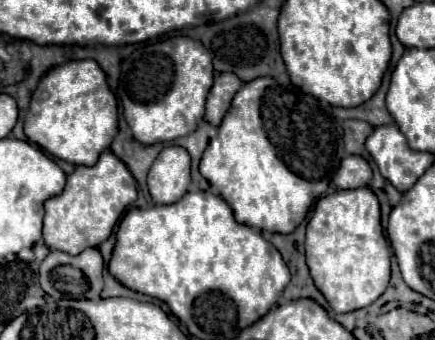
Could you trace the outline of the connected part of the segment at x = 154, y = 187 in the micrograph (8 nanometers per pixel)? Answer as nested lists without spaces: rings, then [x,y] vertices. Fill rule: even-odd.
[[[166,146],[148,172],[148,190],[154,204],[178,202],[190,186],[190,156],[180,146]]]

